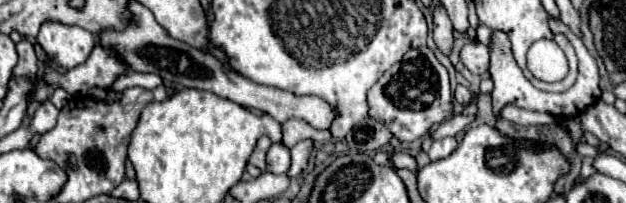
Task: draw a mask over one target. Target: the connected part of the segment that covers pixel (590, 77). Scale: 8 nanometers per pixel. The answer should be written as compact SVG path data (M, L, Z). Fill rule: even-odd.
M549 17L549 27L553 33L563 33L569 43L573 45L577 57L579 57L579 77L577 83L565 91L565 93L547 93L547 91L539 91L537 87L533 87L527 77L523 75L523 71L519 69L519 65L515 63L513 55L511 55L511 41L507 39L507 33L503 31L493 31L491 33L491 43L489 43L489 53L491 53L491 61L489 61L489 75L493 79L493 91L491 91L491 99L493 99L493 111L497 111L497 117L501 117L501 111L507 105L515 105L521 107L525 111L539 111L539 113L549 113L557 119L573 119L577 115L581 115L591 103L597 103L601 97L601 89L599 89L599 73L597 73L597 63L595 59L589 55L589 51L585 49L585 45L581 43L581 39L561 21L561 19L553 19Z

